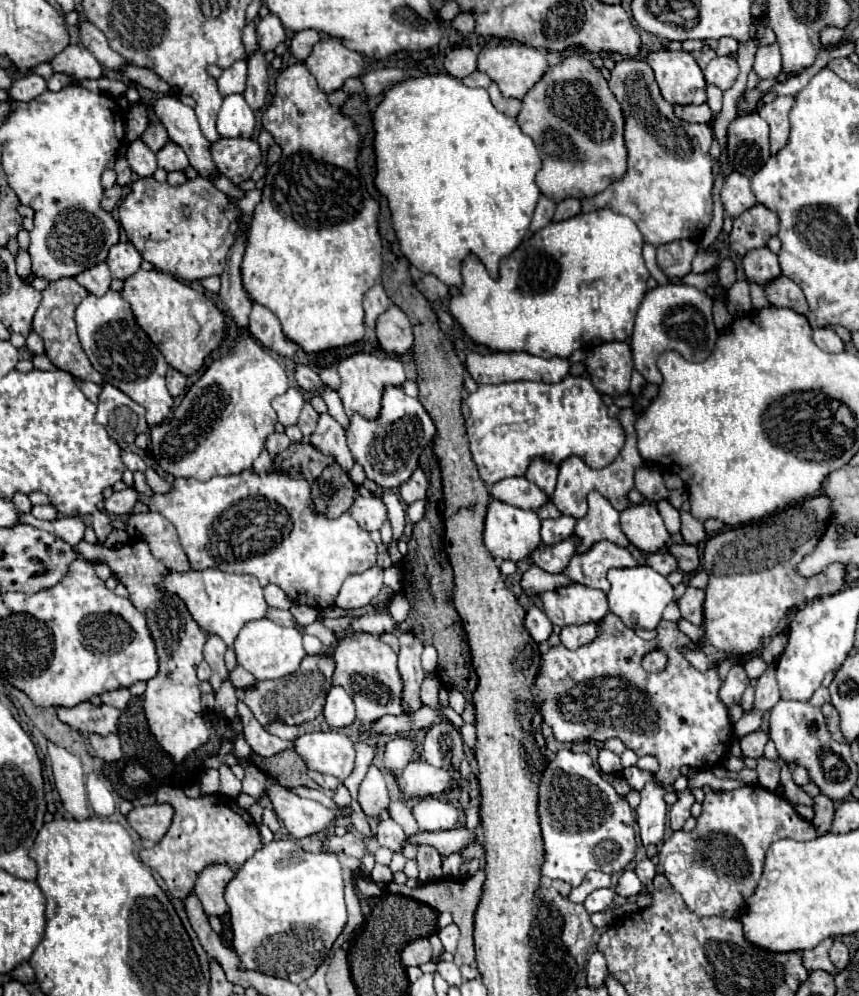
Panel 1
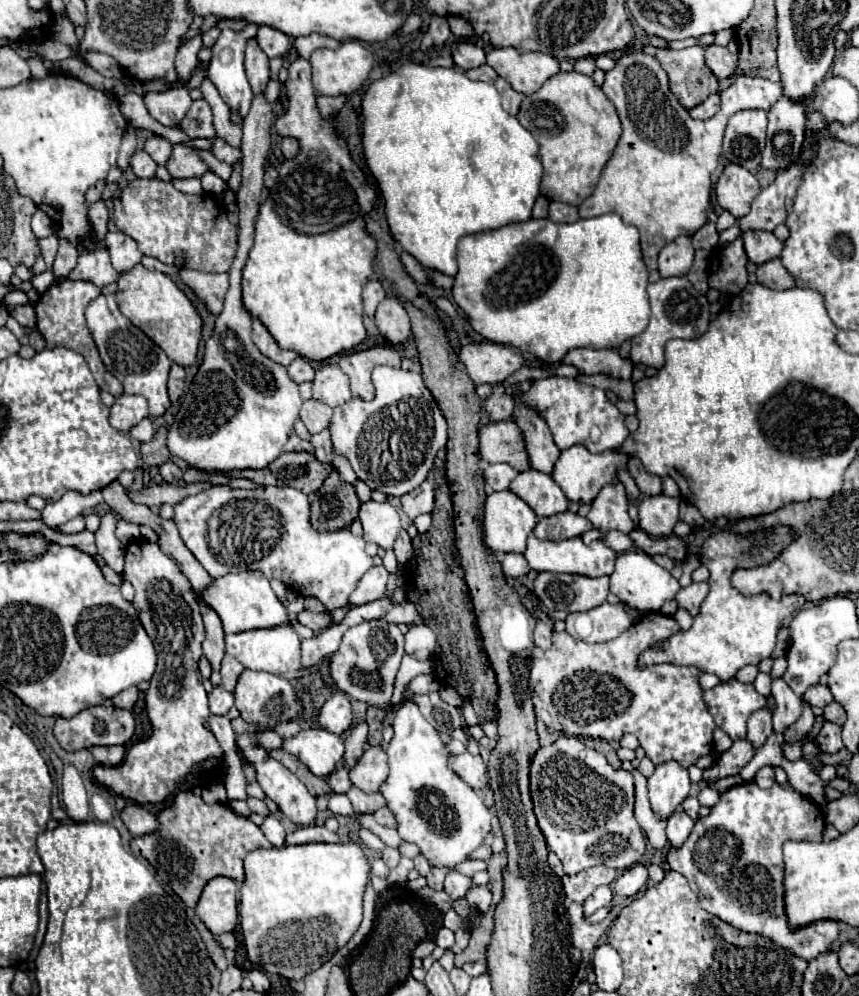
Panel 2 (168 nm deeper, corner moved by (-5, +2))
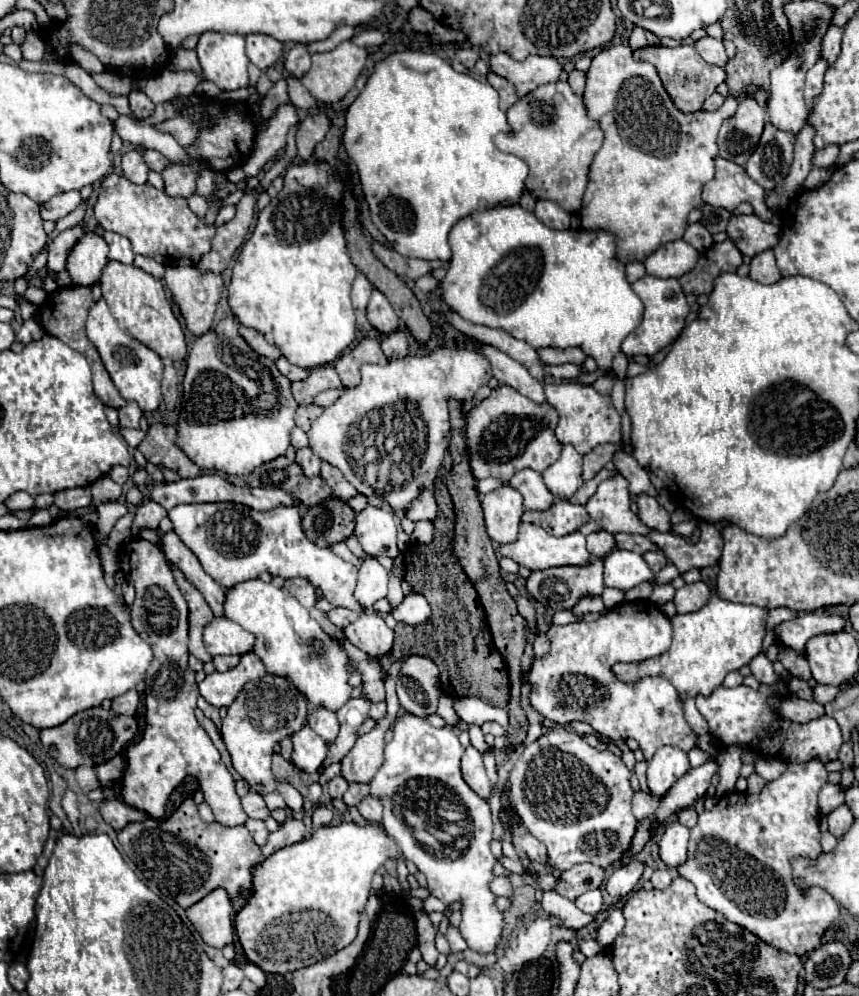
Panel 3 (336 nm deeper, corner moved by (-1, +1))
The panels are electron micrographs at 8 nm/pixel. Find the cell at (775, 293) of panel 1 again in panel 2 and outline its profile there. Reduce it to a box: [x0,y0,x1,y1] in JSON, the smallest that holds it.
[756,258,796,290]

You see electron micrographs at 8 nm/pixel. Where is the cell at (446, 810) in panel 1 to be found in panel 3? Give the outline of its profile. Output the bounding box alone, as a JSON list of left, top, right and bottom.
[370,713,502,953]

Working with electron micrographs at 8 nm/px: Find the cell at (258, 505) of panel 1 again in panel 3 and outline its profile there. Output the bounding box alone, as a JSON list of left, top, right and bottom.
[168,503,364,613]

